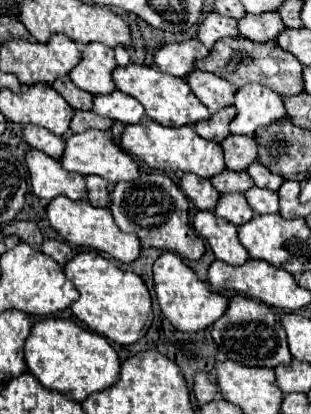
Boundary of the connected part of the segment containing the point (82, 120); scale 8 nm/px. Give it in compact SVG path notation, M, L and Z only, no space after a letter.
M76 111L74 113L74 119L70 123L70 129L74 133L84 133L88 129L102 129L102 131L108 131L112 127L112 121L106 119L106 117L100 117L92 111Z

